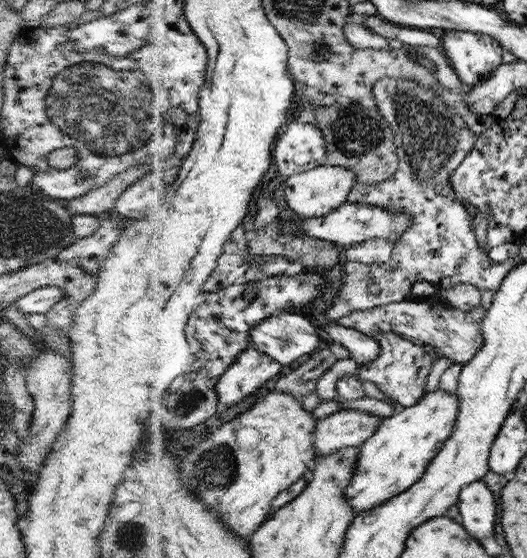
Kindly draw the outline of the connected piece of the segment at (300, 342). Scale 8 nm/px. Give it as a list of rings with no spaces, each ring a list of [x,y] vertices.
[[[294,309],[272,315],[251,332],[252,343],[260,351],[274,357],[283,365],[292,364],[306,354],[314,354],[320,349],[320,344],[324,342],[324,338],[318,334],[318,328],[310,322],[304,312]]]

